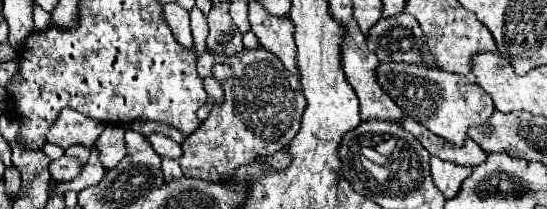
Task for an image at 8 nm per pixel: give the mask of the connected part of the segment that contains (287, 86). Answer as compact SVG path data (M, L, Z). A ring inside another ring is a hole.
M244 50L240 56L224 58L224 62L232 66L232 76L226 82L222 82L224 100L212 108L208 120L204 120L198 126L198 130L186 136L182 144L184 156L180 160L180 166L186 178L208 180L214 184L231 179L240 166L252 162L256 156L270 156L286 148L288 142L292 142L296 132L300 130L300 120L306 110L306 98L302 94L298 76L284 70L282 62L278 62L274 54L268 54L266 50Z

